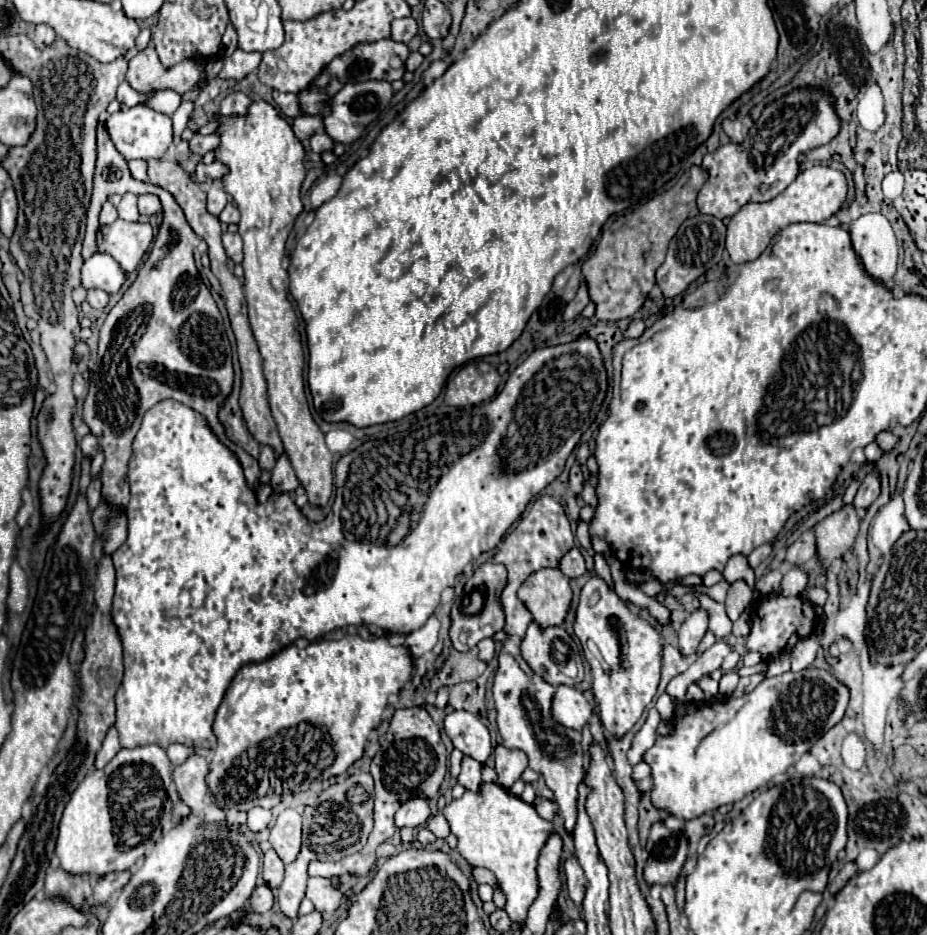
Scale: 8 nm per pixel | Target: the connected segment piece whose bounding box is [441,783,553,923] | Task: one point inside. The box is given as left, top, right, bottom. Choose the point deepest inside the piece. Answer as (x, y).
(495, 829)

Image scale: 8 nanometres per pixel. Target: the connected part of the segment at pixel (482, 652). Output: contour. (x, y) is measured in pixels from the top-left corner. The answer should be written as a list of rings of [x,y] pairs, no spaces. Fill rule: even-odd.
[[[483,639],[483,641],[477,645],[477,649],[479,649],[479,659],[483,659],[485,663],[491,661],[493,655],[495,655],[495,643],[493,643],[493,639]]]

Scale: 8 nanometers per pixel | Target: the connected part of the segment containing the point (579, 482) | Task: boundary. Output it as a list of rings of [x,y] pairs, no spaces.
[[[575,463],[570,469],[568,482],[575,496],[580,495],[583,489],[584,476],[578,463]]]

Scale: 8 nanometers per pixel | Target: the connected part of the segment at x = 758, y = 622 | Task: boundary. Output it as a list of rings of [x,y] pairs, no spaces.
[[[779,593],[767,595],[757,603],[755,611],[751,613],[751,633],[747,637],[747,649],[759,651],[763,659],[775,657],[779,653],[787,653],[795,647],[795,643],[807,639],[813,633],[815,621],[817,621],[817,613],[809,599],[783,597]]]

